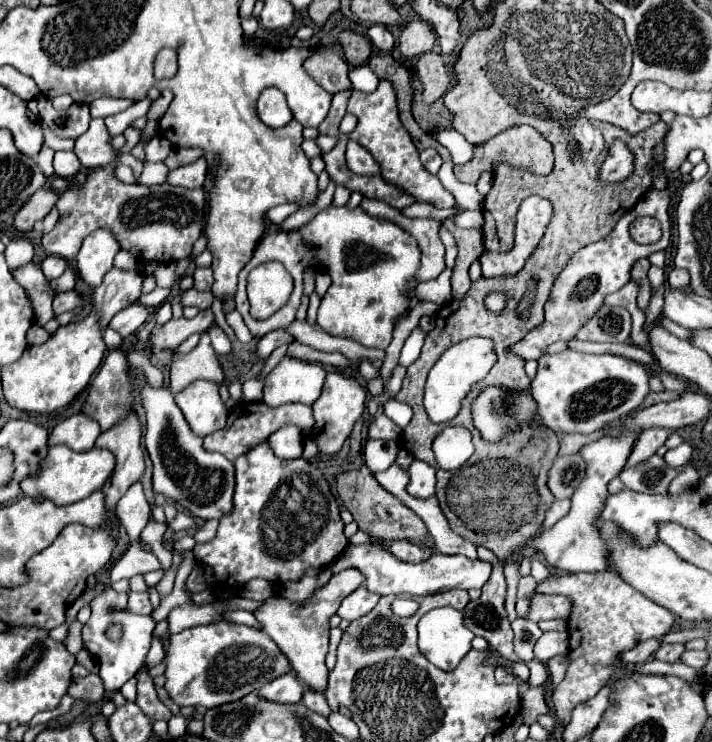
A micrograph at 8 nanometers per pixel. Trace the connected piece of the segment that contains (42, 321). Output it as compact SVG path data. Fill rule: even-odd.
M26 263L22 267L10 269L12 277L16 283L20 283L34 307L34 315L36 315L36 323L38 325L46 325L50 319L54 319L54 311L52 311L52 297L54 291L48 283L48 279L44 277L42 269L34 263Z

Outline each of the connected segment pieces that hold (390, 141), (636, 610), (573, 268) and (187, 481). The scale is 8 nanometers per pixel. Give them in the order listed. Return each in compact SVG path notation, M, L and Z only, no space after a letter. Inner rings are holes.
M382 81L374 93L354 91L348 101L348 113L354 113L358 117L358 125L348 137L372 153L372 157L380 163L380 171L386 181L402 187L416 201L428 201L436 207L454 207L456 205L454 195L440 183L440 179L422 167L418 149L414 147L408 131L402 127L402 123L398 119L396 95L394 95L392 83Z
M608 571L608 573L562 573L560 577L550 577L548 581L544 581L540 585L540 593L562 593L568 595L572 599L572 615L568 621L568 631L570 631L570 667L568 673L564 677L562 683L556 685L554 693L552 693L552 705L554 705L554 713L558 717L558 721L562 721L564 725L570 721L570 713L578 703L588 701L590 697L594 697L606 683L608 679L614 675L614 667L612 663L618 661L620 653L624 653L626 649L634 647L636 643L650 639L650 637L664 637L672 625L674 625L674 613L668 611L666 607L650 601L648 597L640 595L634 587L626 585L616 573Z
M648 191L640 199L640 203L636 203L634 209L630 209L624 217L620 217L620 221L616 223L616 227L612 229L612 233L606 239L580 249L574 255L574 259L568 261L568 265L558 275L558 279L552 287L552 293L546 301L546 319L544 319L544 323L538 325L536 329L532 329L532 333L528 333L528 337L524 337L524 341L518 341L516 345L512 345L512 353L522 357L524 361L538 359L538 357L544 355L544 351L550 343L574 339L578 329L602 307L606 295L616 293L618 289L622 289L630 281L630 269L640 257L648 257L650 253L662 251L662 249L668 247L668 243L670 243L668 205L670 205L670 193L668 191ZM636 217L654 217L654 219L658 219L660 225L662 225L662 239L656 241L654 245L636 243L630 235L630 223Z
M138 377L138 397L142 399L142 407L146 411L148 429L144 435L144 445L154 463L154 491L166 495L168 499L186 507L194 517L204 521L220 519L226 513L232 513L232 497L234 497L234 465L228 463L220 453L206 451L202 445L202 437L196 437L182 411L174 403L170 389L166 385L152 387L144 377Z

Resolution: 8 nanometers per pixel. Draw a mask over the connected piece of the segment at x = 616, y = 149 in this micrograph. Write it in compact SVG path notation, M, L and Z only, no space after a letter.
M614 141L610 145L610 153L606 157L606 161L602 163L600 169L600 179L608 181L608 183L618 183L624 181L626 177L632 175L632 153L626 149L626 145L622 141Z

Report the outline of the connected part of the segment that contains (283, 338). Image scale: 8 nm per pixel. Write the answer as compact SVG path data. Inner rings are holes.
M282 329L282 333L266 333L260 341L258 341L258 345L256 345L256 355L260 357L260 359L268 359L270 357L270 353L276 349L276 347L280 347L280 345L284 345L284 343L290 343L290 341L294 341L284 329Z

